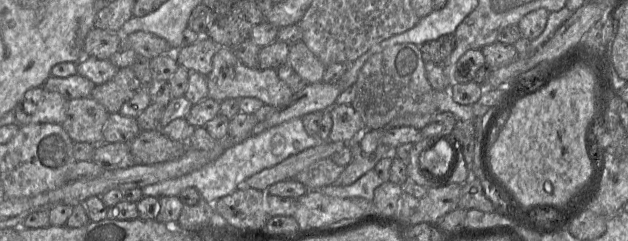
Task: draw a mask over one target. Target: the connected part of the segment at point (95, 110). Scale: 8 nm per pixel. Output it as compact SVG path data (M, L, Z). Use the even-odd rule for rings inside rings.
M91 96L68 102L67 118L63 128L74 142L94 145L104 142L103 130L110 113Z

